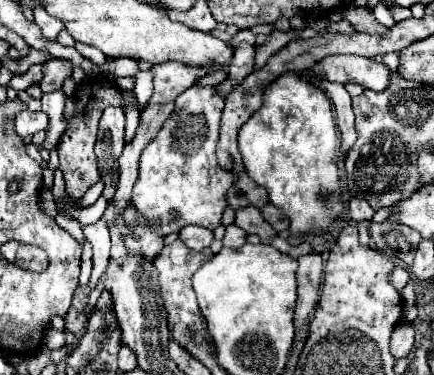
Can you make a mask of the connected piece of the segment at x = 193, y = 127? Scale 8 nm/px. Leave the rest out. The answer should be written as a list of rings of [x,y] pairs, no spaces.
[[[194,85],[174,99],[170,123],[164,123],[156,139],[146,145],[140,157],[140,175],[132,191],[132,201],[146,219],[160,219],[162,233],[180,231],[184,225],[214,229],[220,225],[226,191],[234,185],[236,173],[222,169],[216,157],[218,125],[224,99],[212,87]]]

